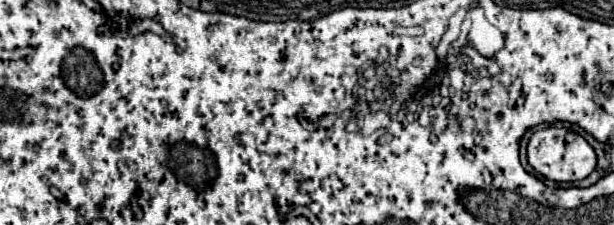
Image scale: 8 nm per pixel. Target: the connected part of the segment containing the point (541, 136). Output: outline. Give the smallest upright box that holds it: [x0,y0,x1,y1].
[527,127,597,181]

